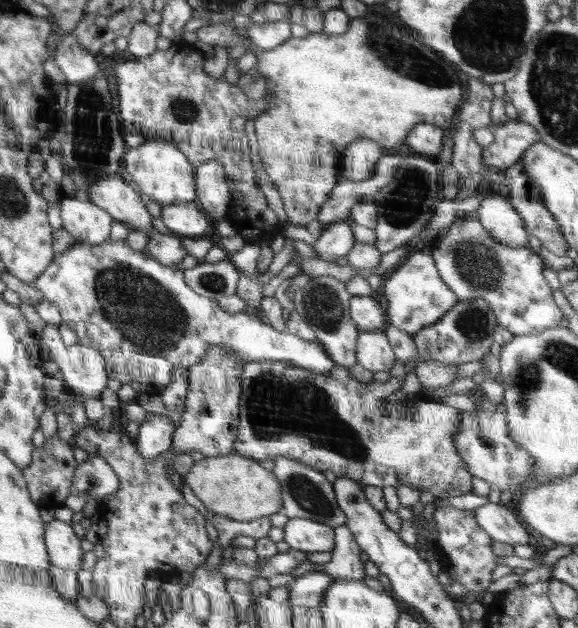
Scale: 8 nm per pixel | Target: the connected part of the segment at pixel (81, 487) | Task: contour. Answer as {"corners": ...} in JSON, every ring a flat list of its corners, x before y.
{"corners":[[89,454,87,461,77,465,70,496,64,506,74,513,83,511,90,499,102,500,120,488,118,477,98,454]]}

